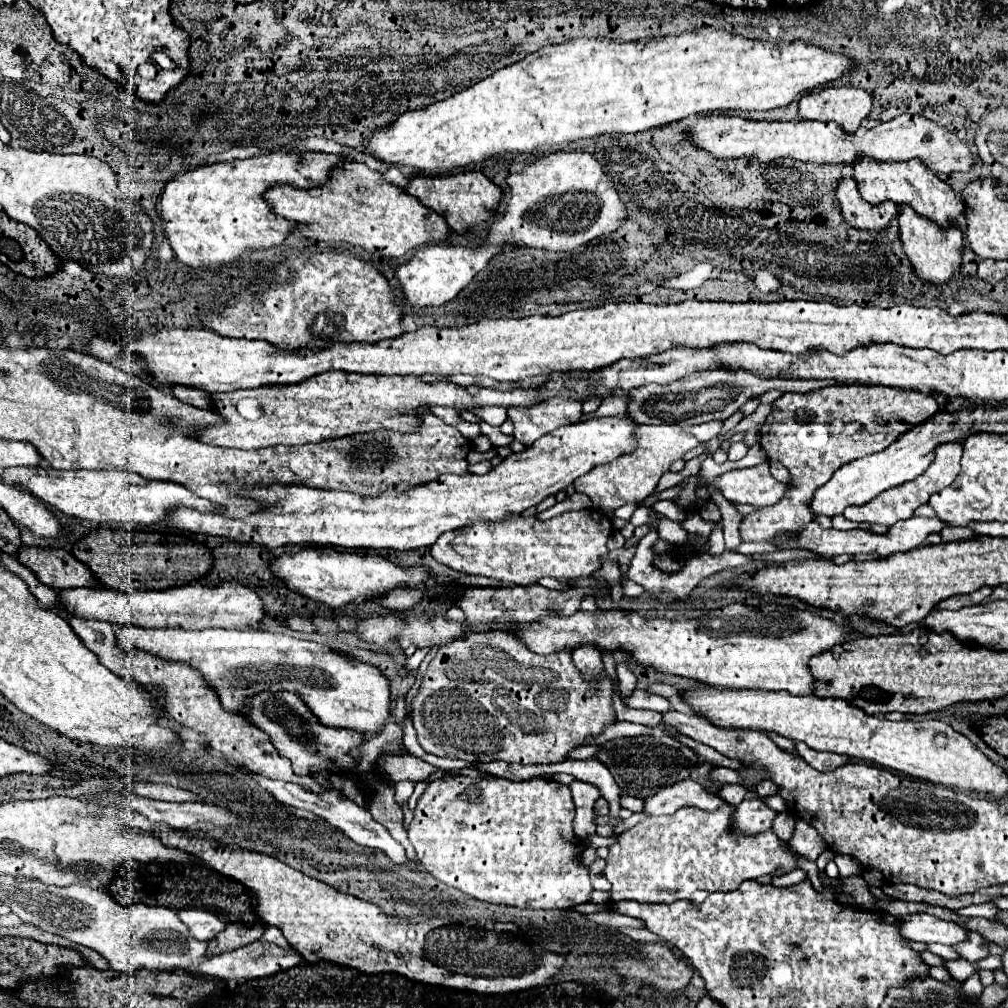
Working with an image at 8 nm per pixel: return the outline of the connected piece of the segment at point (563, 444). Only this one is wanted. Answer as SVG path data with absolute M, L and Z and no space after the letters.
M593 417L583 423L565 425L537 439L521 453L505 457L485 475L441 475L435 481L421 483L405 493L363 497L345 491L273 483L269 487L245 491L247 499L261 503L259 511L247 519L229 519L175 505L163 521L169 529L227 537L237 543L263 545L267 549L285 545L333 545L347 549L413 551L419 547L431 547L445 531L469 527L477 519L501 521L509 515L523 513L549 495L557 495L595 465L609 463L619 455L633 451L633 445L637 443L633 435L635 427L637 425L629 417Z

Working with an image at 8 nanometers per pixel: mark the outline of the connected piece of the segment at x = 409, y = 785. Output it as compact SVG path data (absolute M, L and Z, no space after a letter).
M399 781L399 783L395 783L395 791L397 791L395 801L397 801L399 805L411 797L411 793L413 793L413 785L415 785L413 781Z

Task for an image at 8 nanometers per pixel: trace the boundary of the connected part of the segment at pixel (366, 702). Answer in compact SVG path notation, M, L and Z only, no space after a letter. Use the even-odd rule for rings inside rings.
M125 625L115 633L117 645L127 651L145 651L163 661L187 663L201 671L205 683L217 693L221 707L243 713L247 699L263 691L295 693L325 727L343 727L359 733L383 729L389 715L389 683L377 667L353 661L343 653L327 651L313 641L299 641L283 633L239 629L143 629ZM267 679L267 683L259 683Z

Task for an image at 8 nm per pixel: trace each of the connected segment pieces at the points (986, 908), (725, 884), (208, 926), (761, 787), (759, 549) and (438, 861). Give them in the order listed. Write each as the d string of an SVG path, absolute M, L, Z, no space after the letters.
M985 903L985 905L971 905L971 907L965 907L965 909L955 910L954 912L963 917L987 917L987 919L995 921L999 911L1001 909L995 907L993 903Z
M721 805L709 813L681 807L673 815L647 817L609 845L603 877L611 883L611 899L671 903L685 899L701 903L715 891L733 891L747 879L785 875L797 869L795 849L783 843L773 829L757 835L737 835L731 823L733 807Z
M187 907L187 909L179 909L177 917L191 929L191 933L195 935L195 939L213 939L219 931L225 929L225 919L221 919L219 915L215 915L209 909L203 907Z
M761 781L757 787L755 787L755 791L757 791L757 795L759 797L771 797L771 795L777 795L779 793L779 787L773 783L773 781Z
M741 543L735 551L743 555L753 555L753 553L763 553L763 551L775 551L775 545L773 543Z
M445 777L429 783L419 797L409 825L409 841L427 873L479 901L521 909L569 909L587 903L593 893L589 869L577 861L583 843L573 833L573 817L571 791L557 781L515 783L501 777Z

